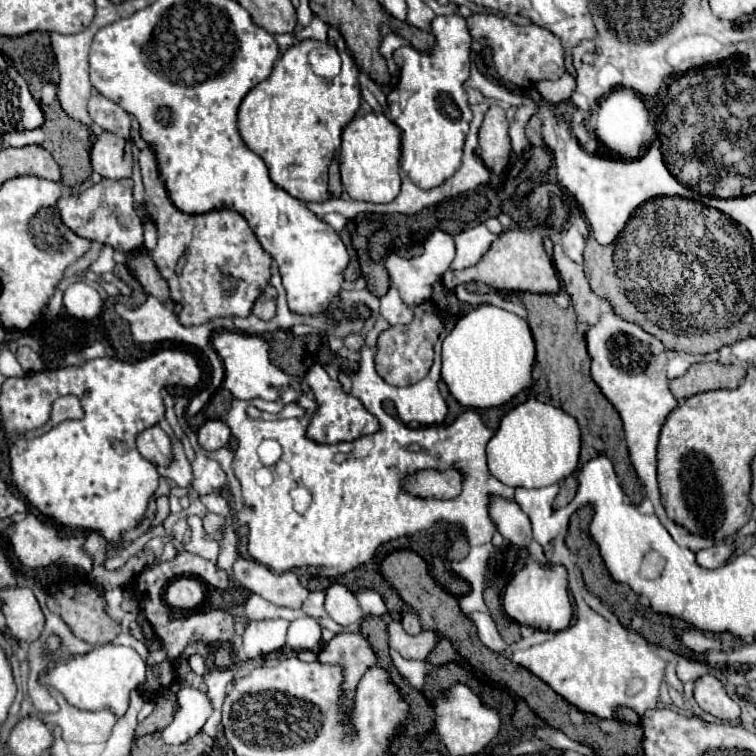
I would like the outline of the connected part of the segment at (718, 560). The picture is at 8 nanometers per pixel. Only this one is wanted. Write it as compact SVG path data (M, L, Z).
M715 543L715 547L711 547L711 549L697 551L695 559L705 569L717 569L717 567L721 567L727 561L727 557L731 553L733 553L733 545L731 543Z

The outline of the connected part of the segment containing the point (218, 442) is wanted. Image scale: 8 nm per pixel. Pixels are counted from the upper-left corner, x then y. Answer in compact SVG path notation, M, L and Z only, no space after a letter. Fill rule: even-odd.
M207 421L199 431L199 445L207 451L217 451L229 443L231 431L223 421Z

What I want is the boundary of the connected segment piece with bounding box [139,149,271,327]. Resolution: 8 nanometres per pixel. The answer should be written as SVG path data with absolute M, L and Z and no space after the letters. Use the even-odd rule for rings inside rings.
M143 149L139 153L139 167L145 185L145 207L157 227L157 247L151 251L151 257L163 279L169 283L171 301L181 305L177 315L181 325L191 327L221 315L249 315L253 303L271 279L271 257L263 251L247 221L233 209L213 209L209 215L187 215L167 197L151 149ZM179 263L183 267L179 277L175 277ZM225 275L237 279L233 295L223 293L221 279Z

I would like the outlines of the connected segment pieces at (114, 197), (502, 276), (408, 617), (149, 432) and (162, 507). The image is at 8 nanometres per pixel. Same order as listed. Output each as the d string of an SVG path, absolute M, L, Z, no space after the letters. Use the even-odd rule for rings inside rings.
M101 179L97 185L91 185L87 191L63 195L57 201L57 209L65 227L69 227L75 235L81 235L89 241L97 241L101 245L111 245L113 249L121 249L123 253L135 253L143 249L143 225L133 211L133 181L131 179ZM119 217L127 217L125 223Z
M507 229L503 231L491 249L483 255L483 259L469 269L447 271L443 275L443 285L447 289L455 289L461 283L481 281L485 285L495 287L497 291L529 291L529 293L559 293L561 285L557 279L557 271L553 261L547 257L543 249L543 233L541 229Z
M413 611L405 613L403 619L401 619L401 623L403 623L403 629L405 629L409 635L419 635L419 633L421 633L421 625L419 625L417 613L413 613Z
M159 425L147 427L137 435L137 449L155 465L169 465L171 461L171 441Z
M159 497L159 499L157 499L157 515L155 515L155 519L151 521L151 529L157 527L159 523L163 523L167 515L169 515L169 501L167 501L167 497Z

